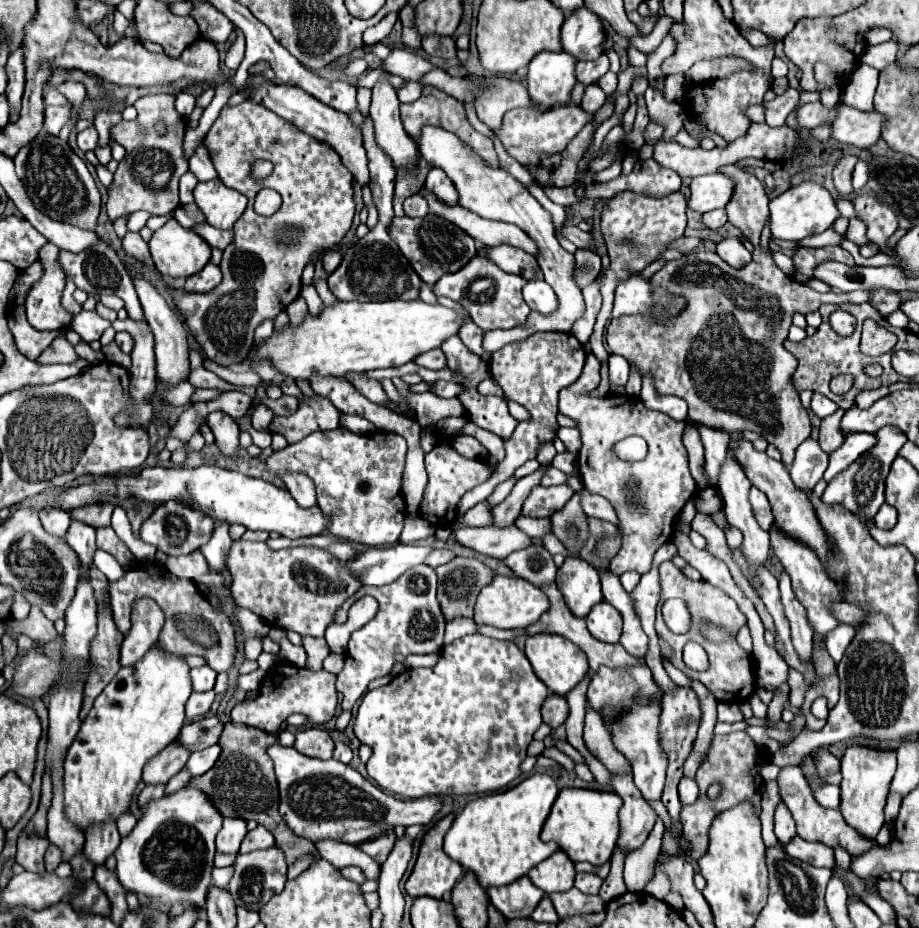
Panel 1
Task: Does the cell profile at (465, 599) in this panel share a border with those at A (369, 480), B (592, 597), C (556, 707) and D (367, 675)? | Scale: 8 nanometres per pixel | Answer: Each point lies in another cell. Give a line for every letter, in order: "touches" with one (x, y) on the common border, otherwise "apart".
A: apart
B: apart
C: apart
D: touches (437, 597)

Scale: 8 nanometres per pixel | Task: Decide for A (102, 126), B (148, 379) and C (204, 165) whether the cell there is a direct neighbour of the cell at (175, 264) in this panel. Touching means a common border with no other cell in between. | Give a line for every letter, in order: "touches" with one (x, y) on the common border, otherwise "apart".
A: apart
B: apart
C: apart

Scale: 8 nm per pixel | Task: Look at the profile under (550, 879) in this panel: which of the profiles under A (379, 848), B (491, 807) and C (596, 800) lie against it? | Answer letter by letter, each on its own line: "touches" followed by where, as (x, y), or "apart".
A: apart
B: touches (542, 861)
C: touches (567, 855)

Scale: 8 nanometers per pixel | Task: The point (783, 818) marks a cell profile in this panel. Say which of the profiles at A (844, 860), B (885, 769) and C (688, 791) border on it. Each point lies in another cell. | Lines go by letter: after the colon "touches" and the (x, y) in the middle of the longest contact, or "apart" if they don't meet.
A: apart
B: apart
C: apart

